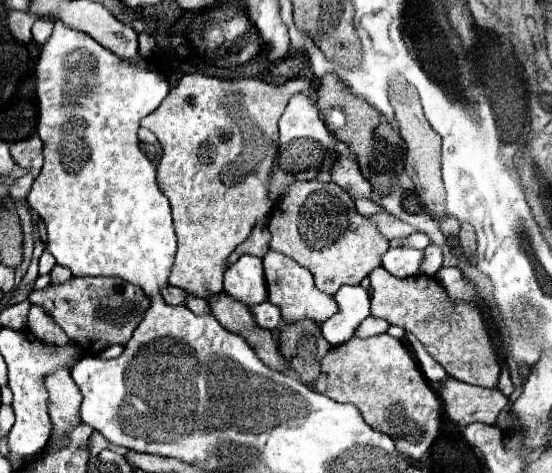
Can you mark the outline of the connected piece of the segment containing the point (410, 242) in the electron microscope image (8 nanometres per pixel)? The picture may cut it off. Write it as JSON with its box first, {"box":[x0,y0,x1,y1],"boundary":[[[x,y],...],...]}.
{"box":[403,232,429,250],"boundary":[[[415,232],[415,234],[411,234],[411,236],[407,236],[407,238],[403,240],[403,246],[405,246],[405,248],[423,250],[423,248],[429,246],[429,238],[427,238],[425,234],[421,234],[421,232]]]}

